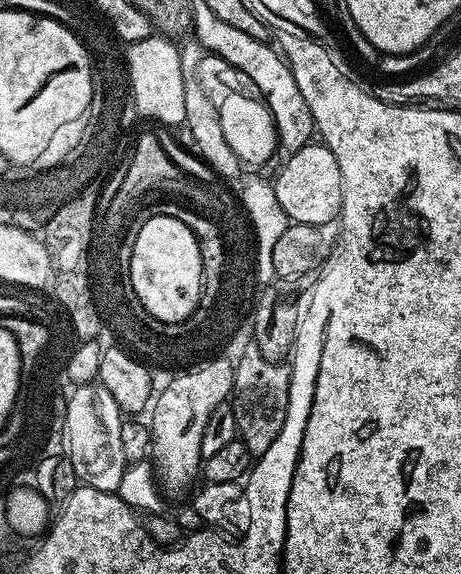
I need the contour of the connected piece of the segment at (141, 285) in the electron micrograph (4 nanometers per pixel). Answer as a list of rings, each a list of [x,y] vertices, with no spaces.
[[[152,214],[138,230],[129,264],[129,278],[134,294],[154,318],[167,324],[183,324],[200,305],[202,281],[206,263],[200,255],[195,234],[179,215]]]

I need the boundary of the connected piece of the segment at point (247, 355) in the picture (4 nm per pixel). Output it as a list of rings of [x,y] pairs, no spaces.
[[[248,346],[241,354],[240,361],[235,361],[232,369],[230,403],[234,410],[237,437],[246,446],[249,457],[255,458],[266,454],[270,442],[278,438],[278,430],[282,430],[282,422],[286,422],[289,386],[287,367],[275,360],[262,358],[255,346]]]

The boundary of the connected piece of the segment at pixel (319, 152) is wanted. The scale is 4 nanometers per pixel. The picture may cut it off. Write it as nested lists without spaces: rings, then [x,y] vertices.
[[[323,142],[301,143],[296,153],[275,173],[278,205],[293,224],[331,225],[339,217],[342,202],[342,174],[334,154]]]

